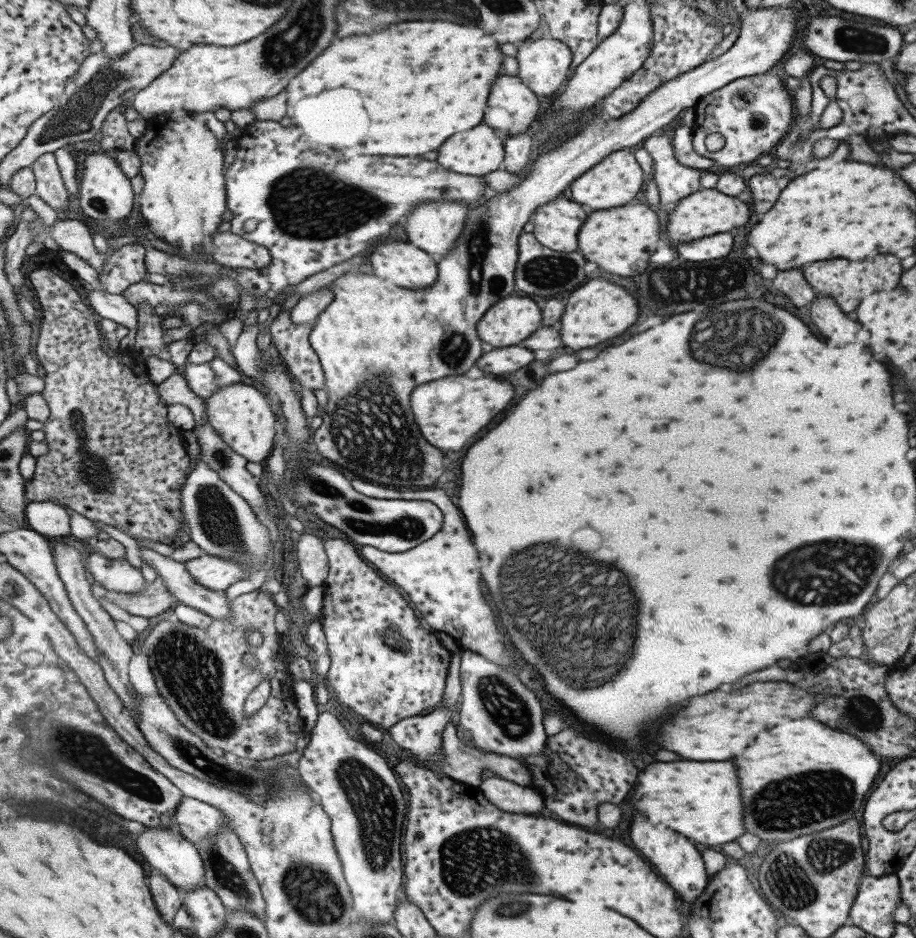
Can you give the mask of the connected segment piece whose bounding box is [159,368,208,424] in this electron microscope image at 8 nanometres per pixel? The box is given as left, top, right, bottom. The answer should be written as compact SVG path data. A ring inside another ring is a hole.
M178 369L165 379L160 385L160 397L168 406L184 404L194 414L196 424L204 424L208 420L206 404L204 400L189 386L185 375L181 375Z

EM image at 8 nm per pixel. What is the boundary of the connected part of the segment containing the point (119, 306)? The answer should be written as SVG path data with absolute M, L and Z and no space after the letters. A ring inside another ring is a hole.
M95 286L86 292L88 304L96 310L103 319L113 321L115 324L138 328L140 322L139 310L133 306L122 294L102 292Z

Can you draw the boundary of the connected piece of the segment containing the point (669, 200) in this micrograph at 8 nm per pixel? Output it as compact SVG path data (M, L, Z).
M655 132L644 140L643 147L653 159L652 179L658 190L658 207L670 206L699 190L699 170L678 162L667 135Z

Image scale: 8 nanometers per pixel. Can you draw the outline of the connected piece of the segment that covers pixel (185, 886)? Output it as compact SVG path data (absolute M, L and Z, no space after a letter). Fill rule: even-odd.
M149 827L143 829L136 838L136 846L152 868L166 877L184 892L194 891L206 884L205 865L197 844L170 828Z

